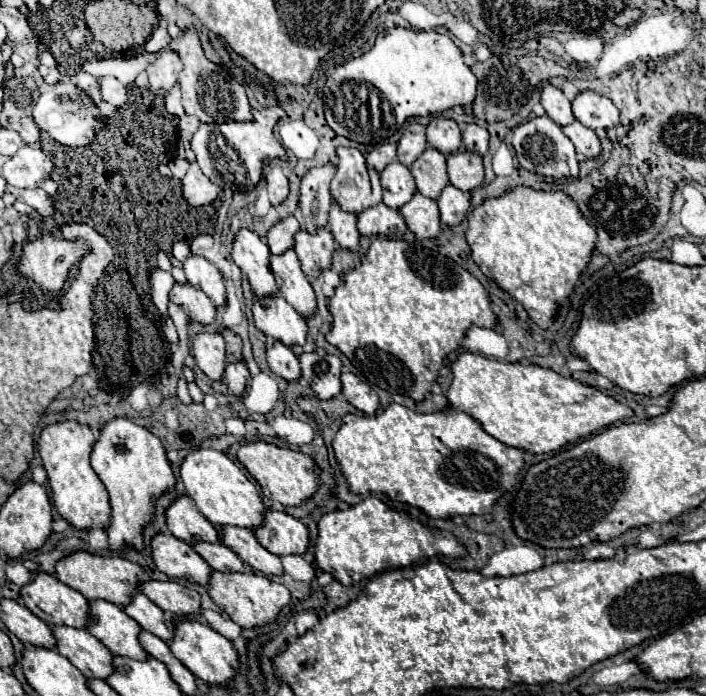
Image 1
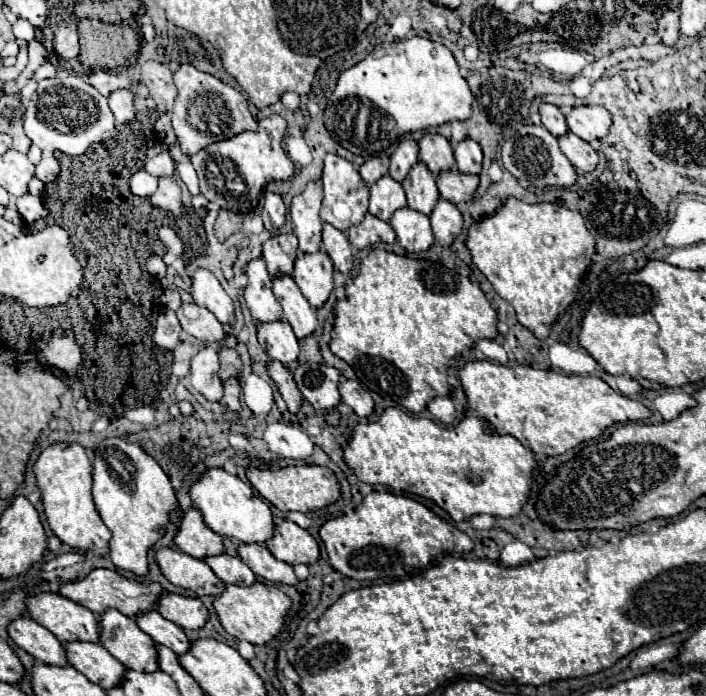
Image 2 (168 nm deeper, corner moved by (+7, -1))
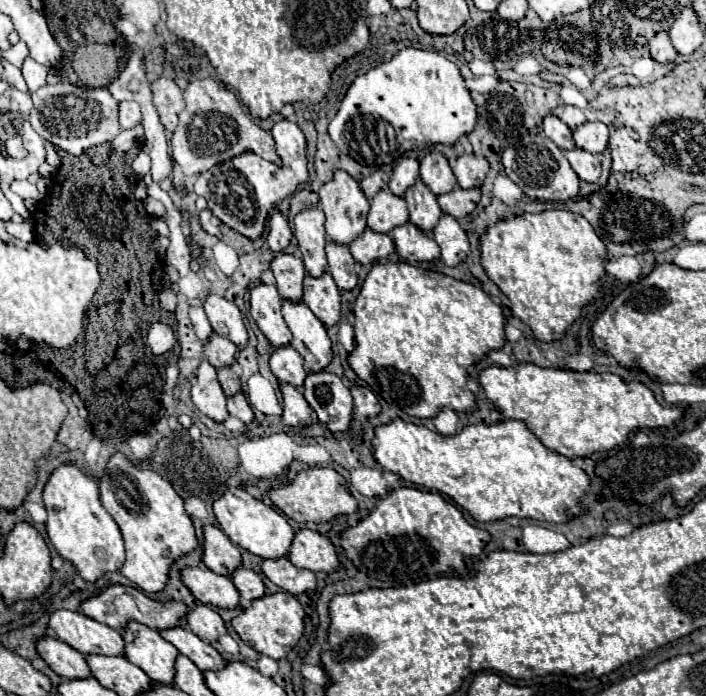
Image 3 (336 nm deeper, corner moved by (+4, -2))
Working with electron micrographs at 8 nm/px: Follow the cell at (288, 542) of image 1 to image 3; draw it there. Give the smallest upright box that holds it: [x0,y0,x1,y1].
[286,528,338,572]

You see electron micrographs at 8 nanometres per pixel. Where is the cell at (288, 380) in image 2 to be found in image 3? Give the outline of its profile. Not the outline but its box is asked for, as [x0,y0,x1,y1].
[280,382,312,428]

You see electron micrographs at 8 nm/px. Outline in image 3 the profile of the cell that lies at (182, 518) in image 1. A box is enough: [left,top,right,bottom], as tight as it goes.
[202,526,242,576]

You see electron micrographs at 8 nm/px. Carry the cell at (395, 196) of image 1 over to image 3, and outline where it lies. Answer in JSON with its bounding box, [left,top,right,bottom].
[368,188,408,232]

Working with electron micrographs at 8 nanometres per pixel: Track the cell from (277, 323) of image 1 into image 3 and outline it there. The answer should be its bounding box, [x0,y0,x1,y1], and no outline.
[270,344,306,388]

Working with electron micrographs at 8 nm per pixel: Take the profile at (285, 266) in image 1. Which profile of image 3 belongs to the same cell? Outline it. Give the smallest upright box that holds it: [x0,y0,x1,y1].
[282,298,332,370]

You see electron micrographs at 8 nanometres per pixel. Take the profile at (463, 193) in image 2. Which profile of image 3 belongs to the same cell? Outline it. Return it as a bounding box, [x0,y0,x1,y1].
[438,188,480,218]

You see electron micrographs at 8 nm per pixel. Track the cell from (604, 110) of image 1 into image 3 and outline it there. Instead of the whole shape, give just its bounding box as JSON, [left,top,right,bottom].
[574,122,608,152]

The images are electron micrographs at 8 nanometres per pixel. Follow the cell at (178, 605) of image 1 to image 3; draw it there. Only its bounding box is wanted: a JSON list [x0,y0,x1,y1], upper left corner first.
[184,604,226,642]

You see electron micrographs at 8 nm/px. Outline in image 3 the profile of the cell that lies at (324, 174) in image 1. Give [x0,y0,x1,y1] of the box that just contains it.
[294,204,328,276]

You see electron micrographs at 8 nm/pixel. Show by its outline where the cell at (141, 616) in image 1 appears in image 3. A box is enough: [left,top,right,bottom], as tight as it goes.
[158,626,224,670]

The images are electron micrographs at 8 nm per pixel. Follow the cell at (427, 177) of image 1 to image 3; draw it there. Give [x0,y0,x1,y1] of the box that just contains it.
[404,178,442,232]

